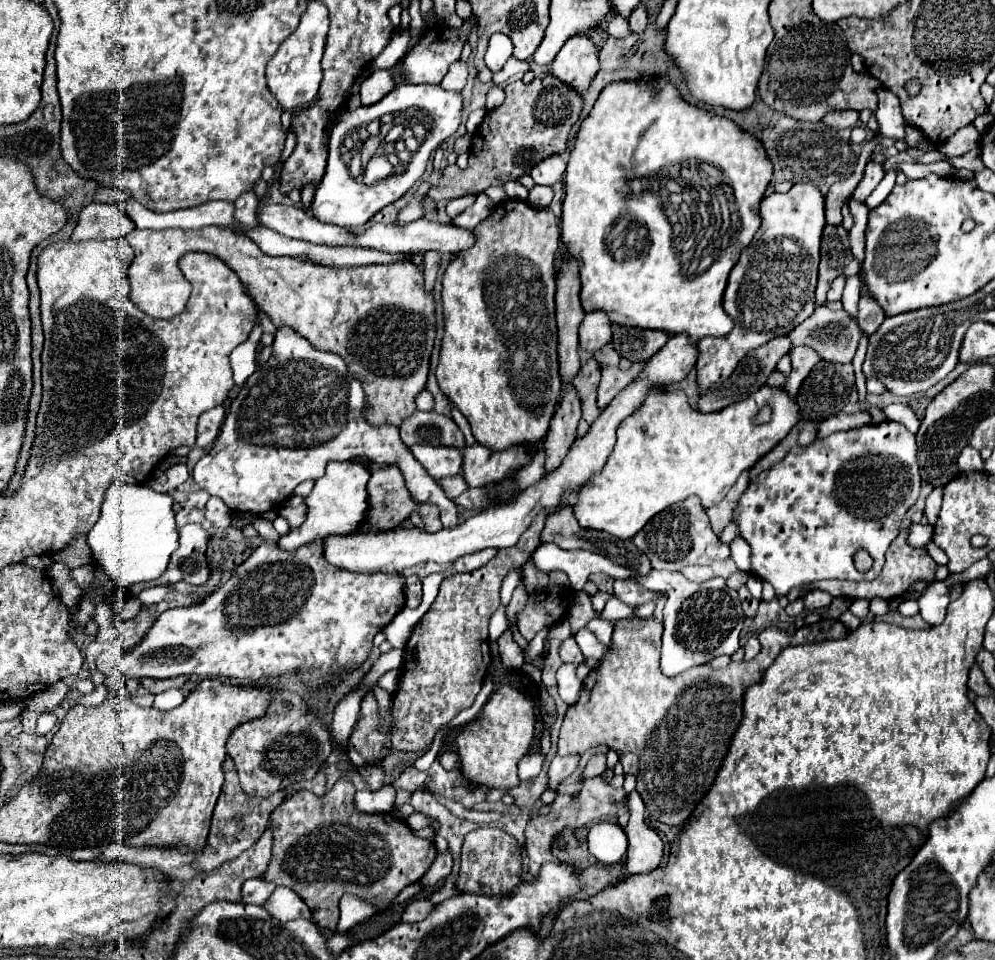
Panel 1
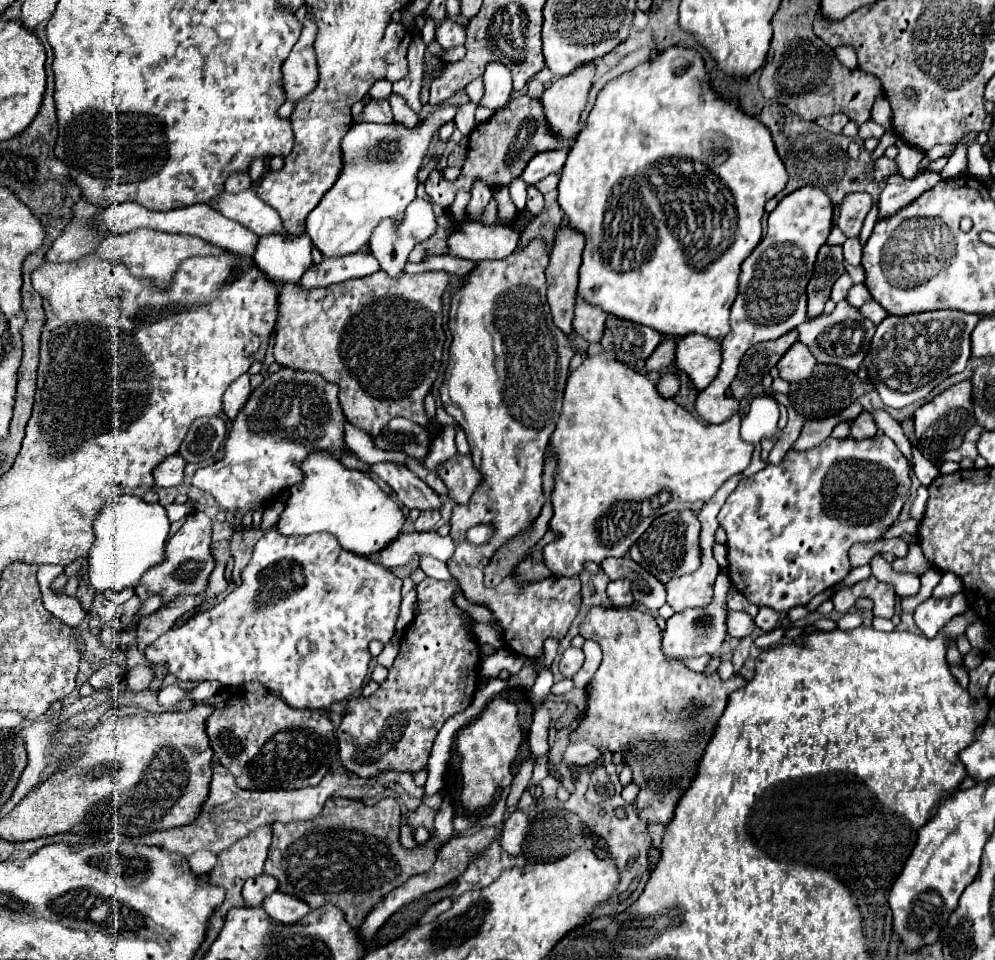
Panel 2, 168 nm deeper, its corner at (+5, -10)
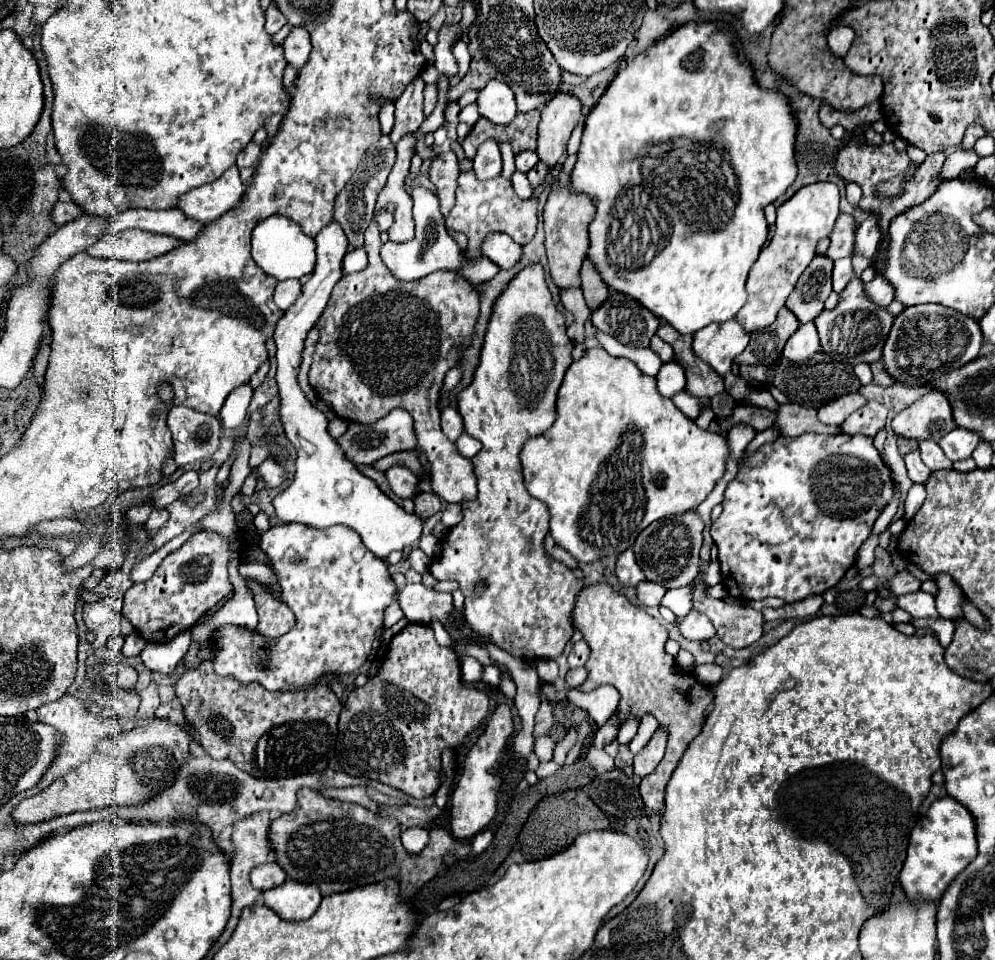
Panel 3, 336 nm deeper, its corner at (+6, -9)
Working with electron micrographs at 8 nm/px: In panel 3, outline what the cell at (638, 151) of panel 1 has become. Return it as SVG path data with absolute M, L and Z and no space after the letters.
M687 23L667 35L663 41L651 45L635 59L631 59L625 69L617 73L617 77L601 95L599 103L585 119L585 129L577 151L577 163L573 167L569 183L571 191L575 191L577 195L583 193L595 203L597 213L593 223L589 225L591 247L587 257L591 257L591 263L593 267L597 267L607 289L619 291L621 295L631 295L631 299L643 303L643 307L655 313L657 319L669 323L681 335L695 333L711 323L725 323L727 319L733 319L747 301L747 273L755 263L763 243L767 241L769 227L763 209L765 205L781 197L797 177L797 165L793 157L795 129L797 123L787 99L777 91L759 89L759 85L753 81L751 65L737 59L731 37L723 31L717 31L717 23Z

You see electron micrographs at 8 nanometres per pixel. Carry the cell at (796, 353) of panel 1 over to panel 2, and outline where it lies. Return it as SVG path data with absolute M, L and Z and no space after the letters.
M794 342L788 352L780 358L776 364L780 370L780 376L788 382L800 382L808 378L816 366L816 358L810 352L810 348L802 342Z

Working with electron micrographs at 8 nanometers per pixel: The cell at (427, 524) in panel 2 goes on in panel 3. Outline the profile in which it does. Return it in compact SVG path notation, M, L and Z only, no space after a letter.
M421 493L415 499L415 515L419 515L421 519L429 519L439 509L441 509L441 501L439 501L439 497L435 493Z

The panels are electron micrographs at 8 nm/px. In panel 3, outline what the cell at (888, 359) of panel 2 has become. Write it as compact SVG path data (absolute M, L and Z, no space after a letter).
M915 305L895 317L883 345L881 361L895 383L921 387L935 381L937 375L963 367L975 357L977 353L971 353L971 317L943 305Z

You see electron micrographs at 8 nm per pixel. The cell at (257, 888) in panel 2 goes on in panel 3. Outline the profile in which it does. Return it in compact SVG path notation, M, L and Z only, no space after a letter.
M263 863L261 867L255 867L251 871L251 885L259 891L267 891L267 889L273 889L273 887L279 887L283 881L287 879L285 871L275 863Z

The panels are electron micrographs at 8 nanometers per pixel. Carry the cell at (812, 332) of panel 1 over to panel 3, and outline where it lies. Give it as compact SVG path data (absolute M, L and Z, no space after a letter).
M853 255L855 279L851 281L851 285L847 285L841 291L837 307L833 311L823 311L815 319L815 327L817 327L819 339L821 339L821 351L827 353L827 355L835 355L837 353L837 361L849 363L849 365L879 361L883 343L885 343L887 333L889 333L891 323L893 323L893 317L887 313L887 309L873 305L863 295L863 281L859 279L859 275L869 265L871 265L871 261L865 259L863 255Z

